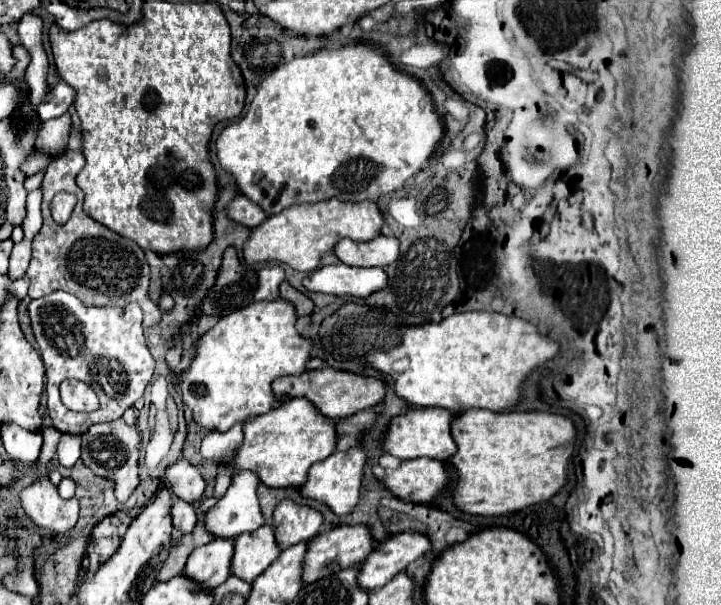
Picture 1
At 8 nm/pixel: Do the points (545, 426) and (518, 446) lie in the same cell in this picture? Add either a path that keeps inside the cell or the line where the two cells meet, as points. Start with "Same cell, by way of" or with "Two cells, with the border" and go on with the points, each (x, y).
Same cell, by way of (525, 429)

